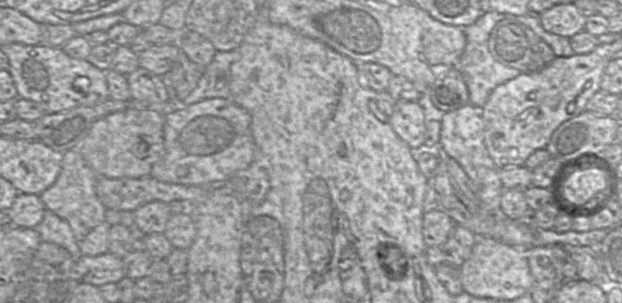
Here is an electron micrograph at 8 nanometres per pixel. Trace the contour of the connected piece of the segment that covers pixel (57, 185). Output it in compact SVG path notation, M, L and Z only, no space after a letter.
M77 149L64 153L61 171L55 183L39 196L47 209L66 220L82 255L97 256L108 252L108 233L111 225L105 219L105 206L96 194L99 176Z

